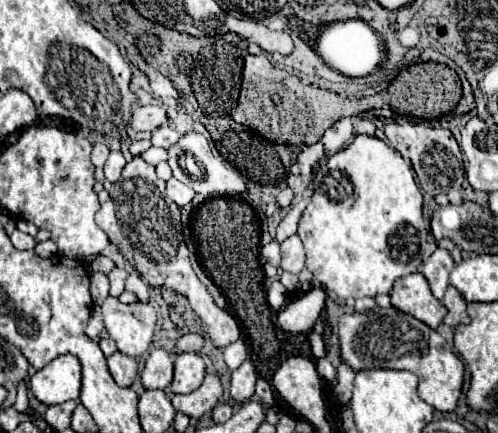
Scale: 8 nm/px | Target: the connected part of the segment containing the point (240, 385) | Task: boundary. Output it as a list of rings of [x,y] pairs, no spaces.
[[[247,359],[247,361],[243,361],[243,365],[239,369],[233,371],[233,377],[231,377],[231,397],[235,401],[239,401],[239,403],[251,399],[253,393],[255,393],[255,381],[257,381],[255,367]]]

